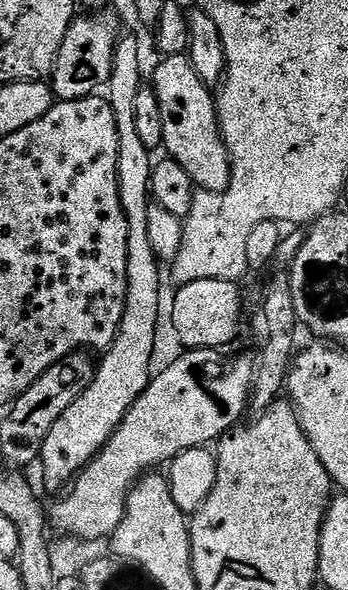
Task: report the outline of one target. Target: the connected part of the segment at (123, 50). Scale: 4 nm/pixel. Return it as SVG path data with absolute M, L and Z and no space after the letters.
M122 35L113 48L113 65L107 85L107 99L115 114L117 133L119 134L119 162L117 163L117 185L119 186L119 202L123 206L123 214L129 220L127 226L127 298L123 306L123 318L119 322L119 330L113 345L104 349L105 356L96 365L93 381L63 414L47 434L41 446L39 469L45 484L51 491L60 493L76 477L84 465L89 464L93 457L105 447L115 434L115 430L128 414L129 407L140 398L143 390L149 384L153 368L153 347L157 344L157 323L161 320L161 268L155 250L151 250L151 238L147 235L147 210L151 203L151 174L155 163L154 153L139 139L139 130L135 130L135 97L143 86L141 80L141 44L133 36Z

